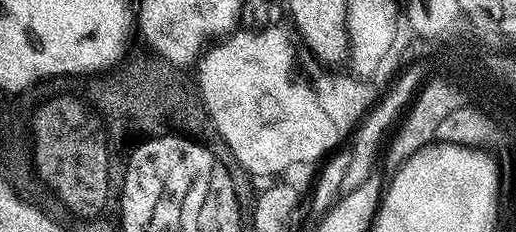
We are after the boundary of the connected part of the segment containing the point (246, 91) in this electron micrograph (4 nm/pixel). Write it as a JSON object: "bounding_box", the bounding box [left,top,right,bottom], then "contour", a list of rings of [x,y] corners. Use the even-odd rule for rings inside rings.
{"bounding_box":[197,28,341,178],"contour":[[[273,28],[232,32],[212,44],[197,65],[197,93],[211,117],[214,132],[222,137],[224,146],[235,156],[238,168],[256,178],[283,173],[294,165],[307,165],[310,161],[322,162],[328,156],[326,153],[341,141],[332,120],[318,103],[316,90],[310,84],[307,86],[305,82],[298,81],[292,74],[291,60],[295,53],[291,50],[290,39],[281,30]]]}

